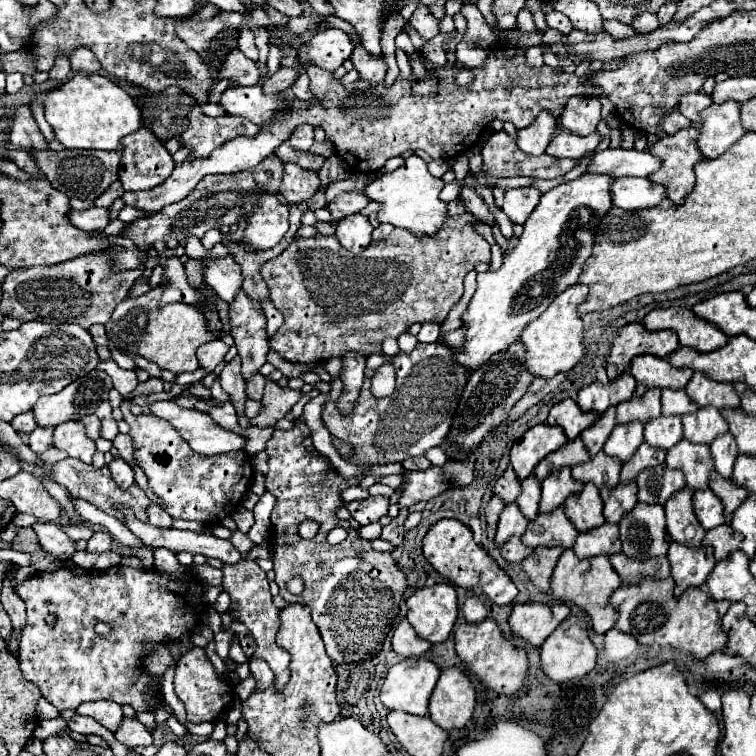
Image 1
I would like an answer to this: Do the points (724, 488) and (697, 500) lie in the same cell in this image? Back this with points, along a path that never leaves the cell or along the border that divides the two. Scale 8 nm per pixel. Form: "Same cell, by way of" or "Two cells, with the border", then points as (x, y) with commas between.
Two cells, with the border (709, 488), (716, 494), (716, 497), (718, 497), (718, 499), (720, 499), (720, 501), (722, 502), (726, 524)

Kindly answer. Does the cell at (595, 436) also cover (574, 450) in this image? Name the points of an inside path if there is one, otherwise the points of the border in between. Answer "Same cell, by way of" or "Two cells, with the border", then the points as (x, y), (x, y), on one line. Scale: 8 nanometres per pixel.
Two cells, with the border (579, 438), (582, 440), (582, 443), (584, 443), (584, 445), (586, 446), (586, 449), (590, 454), (590, 458)

